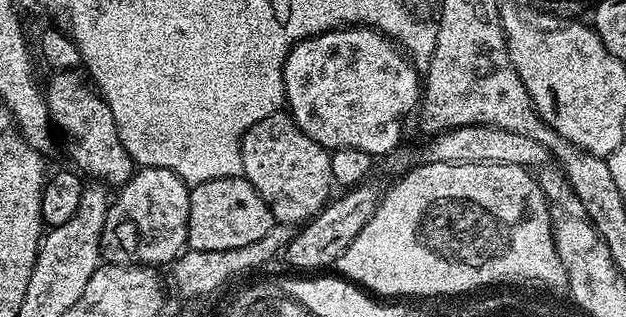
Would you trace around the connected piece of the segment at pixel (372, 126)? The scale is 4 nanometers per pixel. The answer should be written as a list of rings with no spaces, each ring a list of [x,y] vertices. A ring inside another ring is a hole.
[[[343,26],[301,40],[288,54],[284,74],[286,103],[291,116],[322,148],[364,150],[369,156],[385,158],[399,147],[402,119],[420,104],[420,72],[414,61],[377,28]]]

